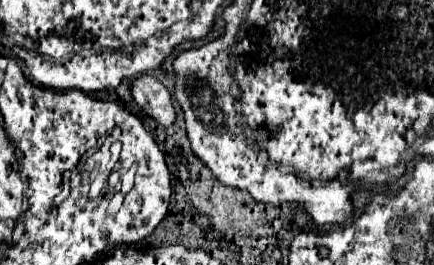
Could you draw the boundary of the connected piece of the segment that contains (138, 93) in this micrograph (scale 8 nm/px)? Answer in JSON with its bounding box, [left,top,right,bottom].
[132,74,176,126]

